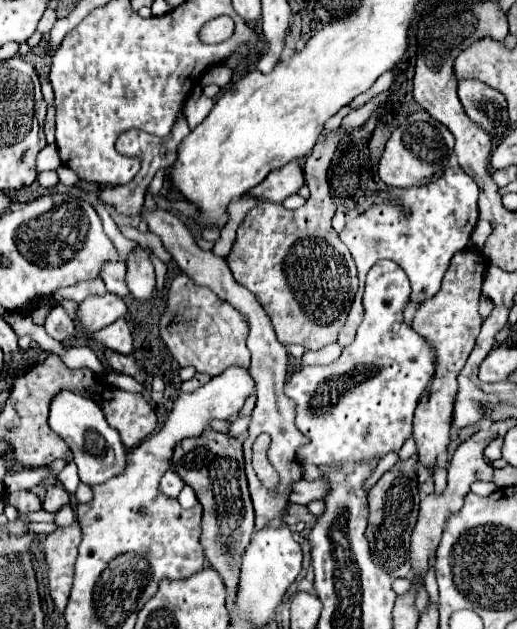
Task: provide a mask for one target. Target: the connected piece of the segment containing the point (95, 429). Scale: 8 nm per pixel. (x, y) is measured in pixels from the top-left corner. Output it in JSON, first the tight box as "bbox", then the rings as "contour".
{"bbox":[49,391,127,485],"contour":[[[71,391],[59,393],[51,403],[49,425],[73,451],[73,461],[79,469],[79,477],[83,483],[99,485],[125,471],[127,449],[119,437],[119,431],[109,427],[103,411],[97,407],[95,401]]]}

